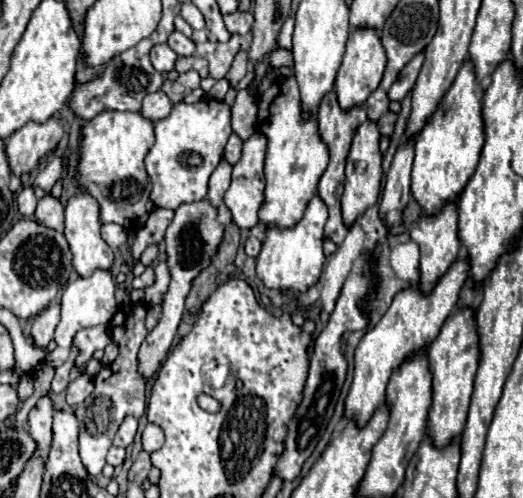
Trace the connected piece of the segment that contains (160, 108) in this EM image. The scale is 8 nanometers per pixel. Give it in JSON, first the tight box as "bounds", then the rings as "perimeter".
{"bounds":[140,91,174,121],"perimeter":[[[156,91],[156,93],[148,95],[148,97],[144,97],[144,103],[142,103],[142,111],[140,113],[146,119],[150,119],[150,121],[160,121],[160,119],[164,119],[164,117],[170,115],[172,107],[174,105],[172,105],[170,97],[164,91]]]}

